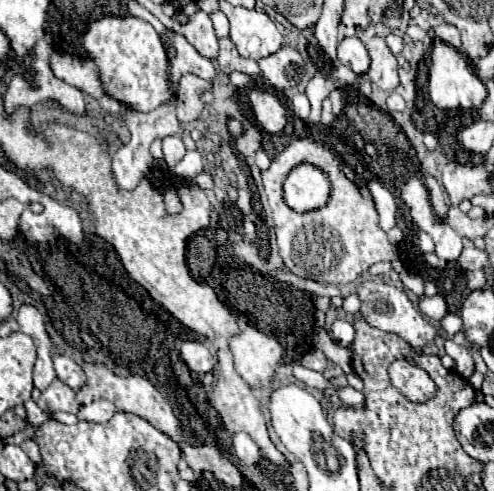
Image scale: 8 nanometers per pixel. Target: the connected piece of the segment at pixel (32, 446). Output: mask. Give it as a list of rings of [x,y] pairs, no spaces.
[[[27,438],[27,440],[23,440],[21,442],[21,448],[23,448],[23,452],[33,460],[33,464],[35,466],[39,466],[39,464],[43,464],[43,460],[41,460],[41,454],[39,454],[39,446],[31,440],[31,438]]]

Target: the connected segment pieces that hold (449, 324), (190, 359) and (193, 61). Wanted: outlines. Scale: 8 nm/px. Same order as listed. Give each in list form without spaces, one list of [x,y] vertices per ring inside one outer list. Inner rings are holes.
[[[447,314],[447,316],[443,316],[441,320],[439,320],[439,328],[443,330],[443,334],[445,336],[453,336],[453,334],[457,334],[457,332],[461,332],[461,328],[463,328],[463,324],[461,324],[461,318],[457,316],[457,314]]]
[[[187,340],[180,348],[181,359],[195,374],[207,374],[213,370],[213,356],[202,342]]]
[[[173,32],[173,46],[175,46],[175,56],[169,60],[169,84],[171,84],[171,96],[177,94],[177,86],[183,74],[197,74],[199,78],[205,80],[215,80],[215,68],[211,64],[211,60],[203,58],[181,34]]]

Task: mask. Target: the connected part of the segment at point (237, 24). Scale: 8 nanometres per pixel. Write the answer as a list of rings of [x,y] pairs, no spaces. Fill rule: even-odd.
[[[237,6],[229,16],[229,24],[231,40],[237,46],[237,52],[245,58],[259,60],[271,56],[283,46],[281,32],[265,12]]]

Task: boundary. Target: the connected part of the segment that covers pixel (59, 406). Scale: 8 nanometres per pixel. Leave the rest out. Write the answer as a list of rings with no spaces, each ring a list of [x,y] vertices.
[[[59,378],[53,380],[53,384],[41,392],[41,398],[37,402],[37,406],[45,412],[67,412],[72,414],[77,414],[79,410],[79,404],[75,400],[75,392],[63,384]]]

